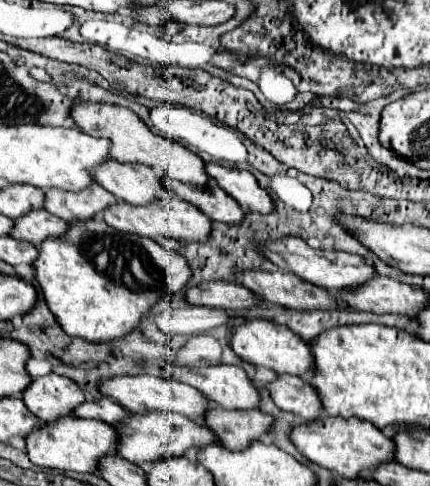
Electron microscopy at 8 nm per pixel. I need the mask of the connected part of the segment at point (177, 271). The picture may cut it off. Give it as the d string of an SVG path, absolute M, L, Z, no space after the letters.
M105 222L71 224L63 238L45 240L39 246L39 258L33 268L37 272L35 278L43 290L43 296L61 328L69 336L83 338L93 344L113 342L133 332L149 316L151 308L163 300L165 292L173 296L175 292L183 290L193 276L187 260L181 254L167 250L155 240L117 232Z

